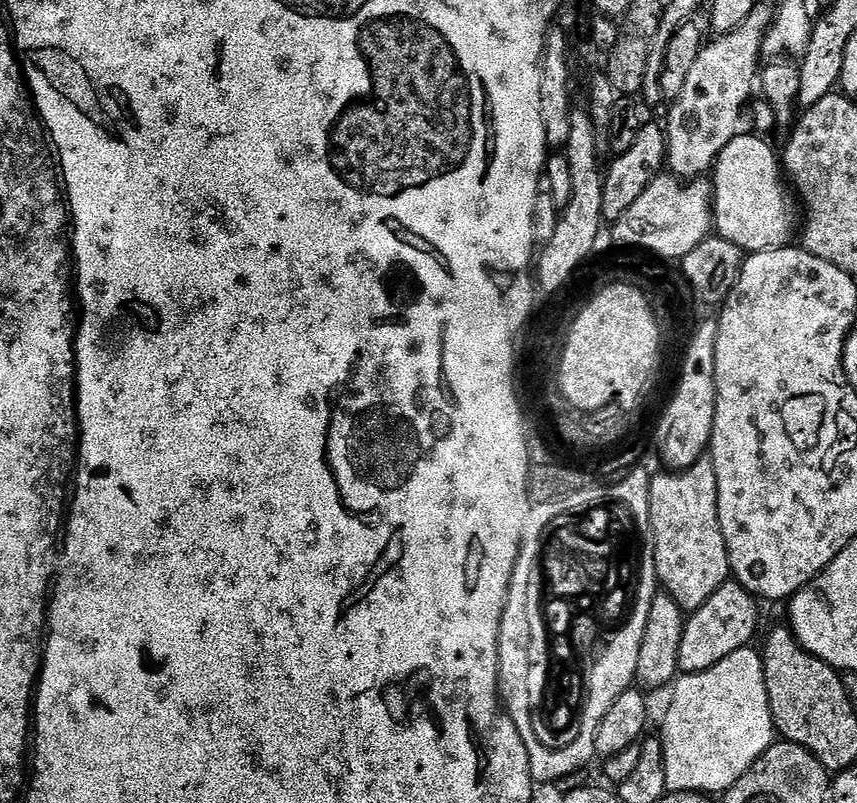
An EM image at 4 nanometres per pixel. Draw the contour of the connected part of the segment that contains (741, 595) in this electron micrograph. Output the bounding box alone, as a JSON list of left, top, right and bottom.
[678,582,760,674]

